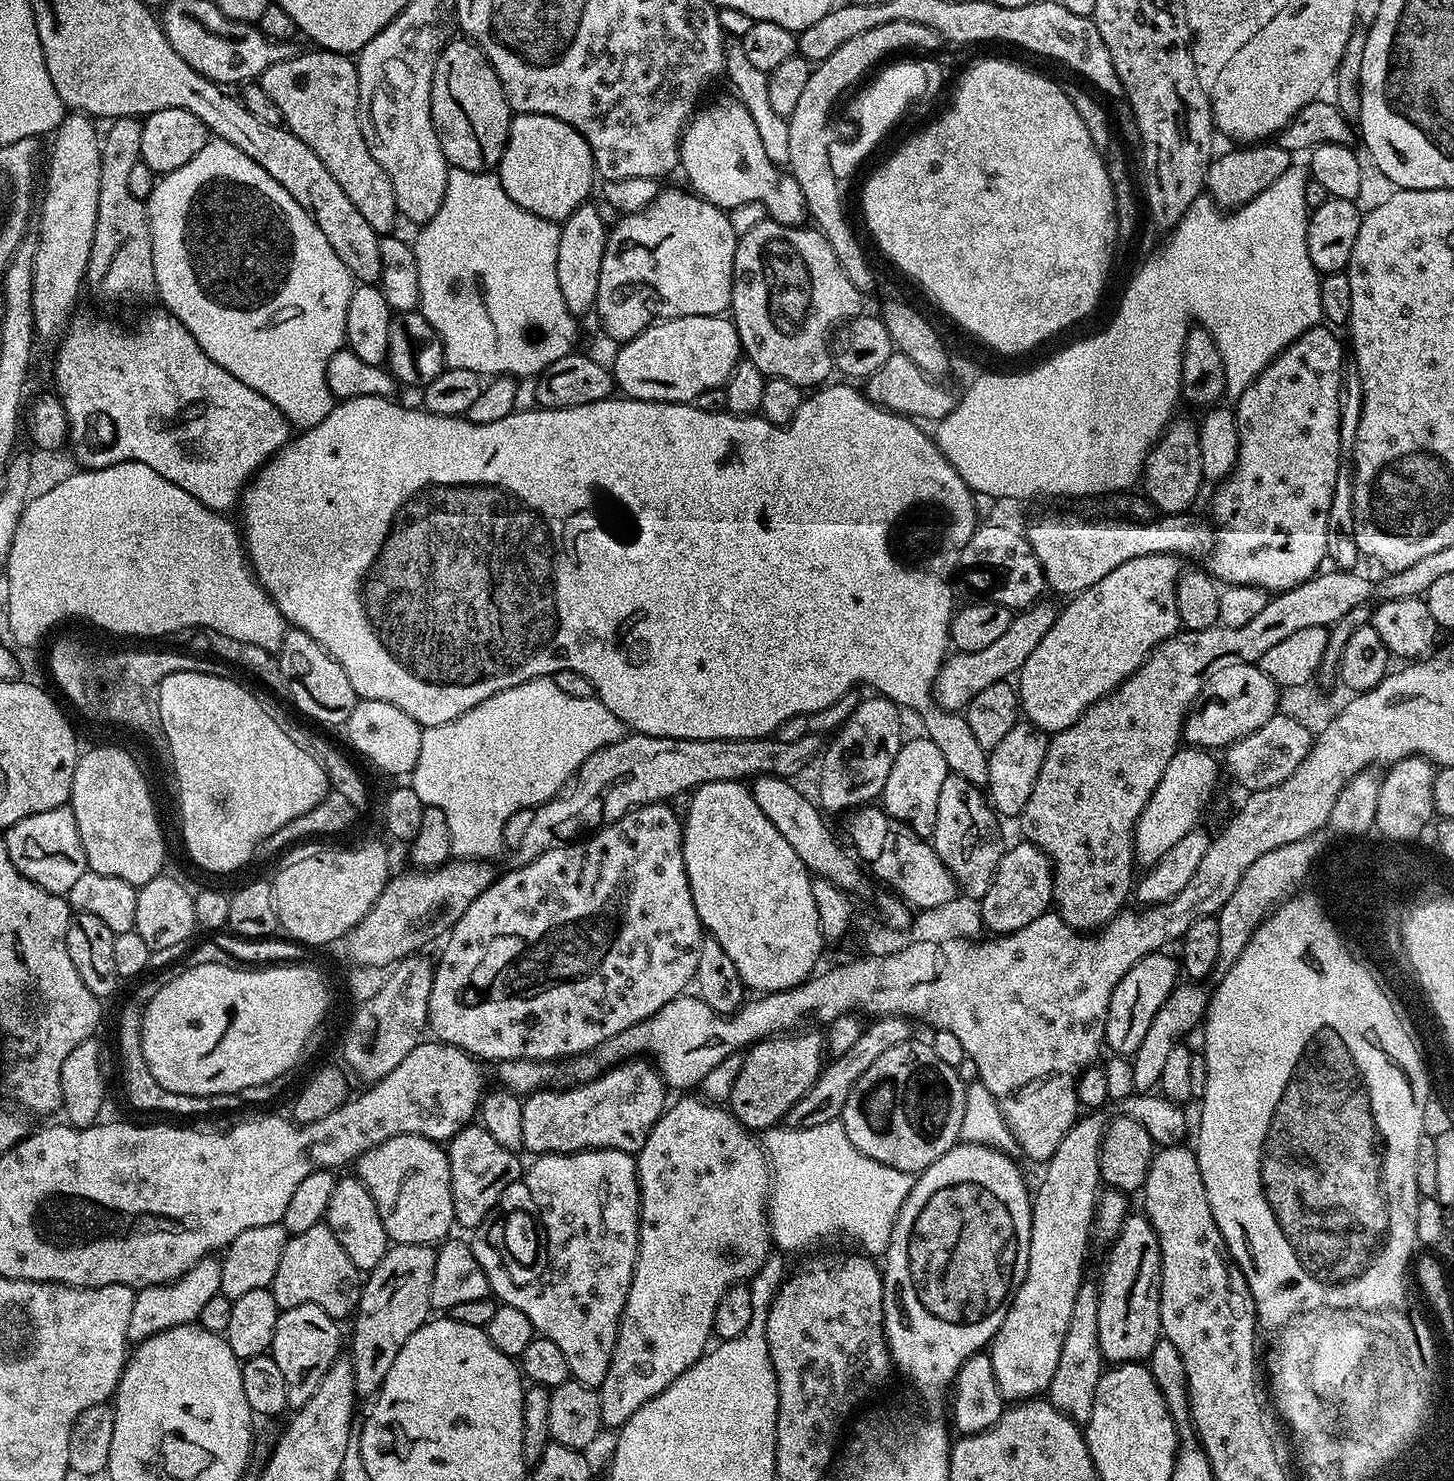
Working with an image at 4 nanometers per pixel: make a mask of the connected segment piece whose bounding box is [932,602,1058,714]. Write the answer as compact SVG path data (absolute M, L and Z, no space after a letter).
M1037 602L1031 608L1023 609L1019 614L1013 615L1006 634L1002 634L998 642L982 650L956 652L949 655L944 665L940 667L936 680L932 683L932 699L946 711L960 714L967 709L968 703L975 696L982 694L982 690L986 690L986 686L994 686L1015 677L1020 667L1026 662L1026 658L1034 654L1034 646L1038 646L1038 642L1046 638L1046 632L1054 626L1056 621L1057 606L1044 603Z

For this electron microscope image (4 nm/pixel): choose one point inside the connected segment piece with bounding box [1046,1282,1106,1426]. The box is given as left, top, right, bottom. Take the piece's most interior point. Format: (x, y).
(1071, 1391)

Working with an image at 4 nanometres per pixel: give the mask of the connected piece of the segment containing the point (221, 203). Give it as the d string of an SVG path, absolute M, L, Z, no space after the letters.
M209 138L206 146L202 146L202 150L198 150L198 154L194 154L194 158L186 162L186 166L178 166L178 170L163 173L157 179L146 203L152 231L155 291L160 292L160 300L164 303L161 305L180 319L182 326L186 326L186 330L194 334L198 346L202 346L202 350L206 350L206 354L210 354L210 358L214 358L218 366L234 374L234 378L246 382L246 386L258 390L258 394L270 398L270 402L274 402L274 406L282 410L289 425L296 427L297 424L297 429L300 430L318 426L318 422L322 422L322 418L330 414L334 403L332 389L328 387L328 361L346 344L346 306L350 306L354 281L346 266L342 266L338 254L334 254L330 242L326 242L322 230L318 230L314 218L310 218L310 214L306 214L306 210L302 210L302 206L298 206L298 202L290 198L286 189L277 180L270 178L268 171L258 166L258 162L254 162L254 158L246 158L246 154L238 150L238 146L230 146L230 142L215 138Z

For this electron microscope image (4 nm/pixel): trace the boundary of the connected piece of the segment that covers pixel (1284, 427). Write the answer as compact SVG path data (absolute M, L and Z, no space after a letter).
M1317 326L1302 334L1302 338L1275 356L1266 370L1262 370L1262 374L1258 374L1254 383L1235 401L1238 458L1232 475L1217 487L1220 489L1212 496L1210 520L1216 529L1206 565L1207 571L1221 585L1249 584L1275 594L1306 582L1325 567L1330 498L1334 498L1334 482L1342 466L1340 394L1342 373L1346 368L1345 345L1343 348L1331 331L1335 332L1331 327Z

